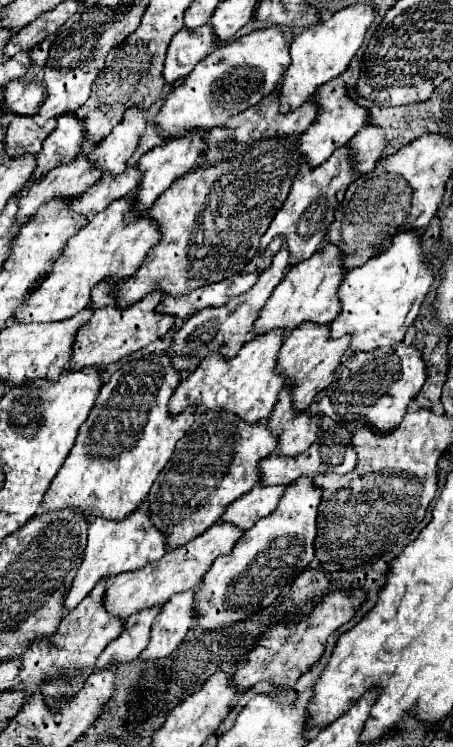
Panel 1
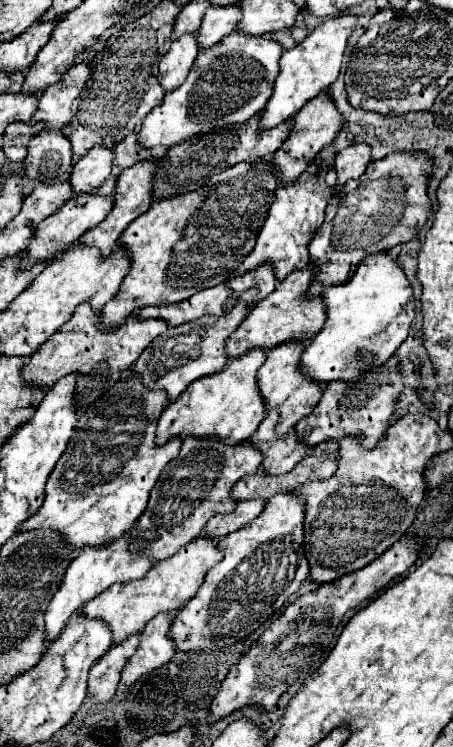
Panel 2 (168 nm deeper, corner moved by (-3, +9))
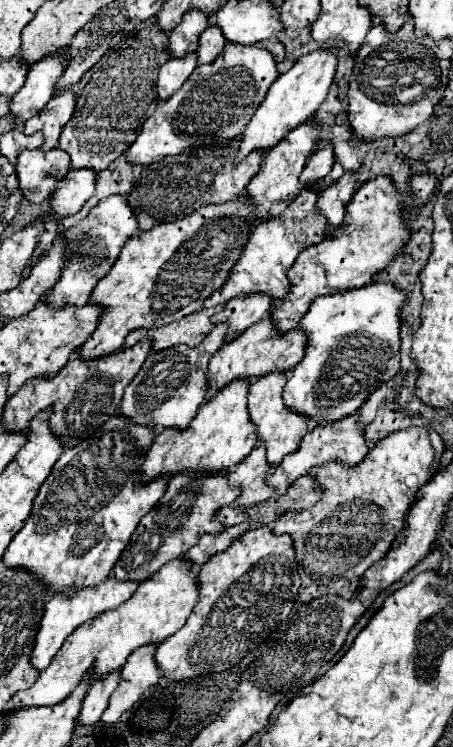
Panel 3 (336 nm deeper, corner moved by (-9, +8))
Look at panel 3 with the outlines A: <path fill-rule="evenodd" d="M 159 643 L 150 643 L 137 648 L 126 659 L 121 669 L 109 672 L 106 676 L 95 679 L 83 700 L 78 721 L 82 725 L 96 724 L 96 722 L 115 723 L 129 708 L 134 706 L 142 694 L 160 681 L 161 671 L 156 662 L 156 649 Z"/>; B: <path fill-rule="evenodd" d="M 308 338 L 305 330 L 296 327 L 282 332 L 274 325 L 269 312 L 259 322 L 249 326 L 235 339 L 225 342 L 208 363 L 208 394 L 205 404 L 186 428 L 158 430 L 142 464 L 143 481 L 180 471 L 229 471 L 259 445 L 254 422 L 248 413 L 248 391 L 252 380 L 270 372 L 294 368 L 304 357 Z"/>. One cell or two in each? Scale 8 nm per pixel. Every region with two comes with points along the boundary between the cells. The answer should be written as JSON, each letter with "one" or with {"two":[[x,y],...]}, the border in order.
{"A":{"two":[[121,669],[118,685],[109,698],[107,707],[101,715],[101,720]]},"B":{"two":[[251,380],[245,377],[234,379],[207,399]]}}

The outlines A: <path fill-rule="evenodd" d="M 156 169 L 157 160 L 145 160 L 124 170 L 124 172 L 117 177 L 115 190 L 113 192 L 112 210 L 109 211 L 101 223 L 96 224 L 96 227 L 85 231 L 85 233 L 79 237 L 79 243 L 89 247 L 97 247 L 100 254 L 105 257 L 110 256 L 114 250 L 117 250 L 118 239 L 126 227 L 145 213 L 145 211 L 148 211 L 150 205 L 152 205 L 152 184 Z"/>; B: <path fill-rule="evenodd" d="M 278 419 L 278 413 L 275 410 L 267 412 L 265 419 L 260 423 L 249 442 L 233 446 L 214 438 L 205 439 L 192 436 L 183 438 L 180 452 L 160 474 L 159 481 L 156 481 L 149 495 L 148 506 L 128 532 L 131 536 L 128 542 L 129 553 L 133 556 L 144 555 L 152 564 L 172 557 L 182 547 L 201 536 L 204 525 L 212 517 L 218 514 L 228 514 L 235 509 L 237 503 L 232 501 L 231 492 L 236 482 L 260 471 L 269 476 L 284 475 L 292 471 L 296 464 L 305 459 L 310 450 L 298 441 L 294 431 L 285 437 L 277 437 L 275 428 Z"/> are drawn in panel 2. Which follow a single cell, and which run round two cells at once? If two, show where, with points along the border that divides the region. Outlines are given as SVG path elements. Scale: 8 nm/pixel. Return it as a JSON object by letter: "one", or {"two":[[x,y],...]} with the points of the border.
{"A":"one","B":{"two":[[248,442],[263,457],[260,463],[261,470]]}}

